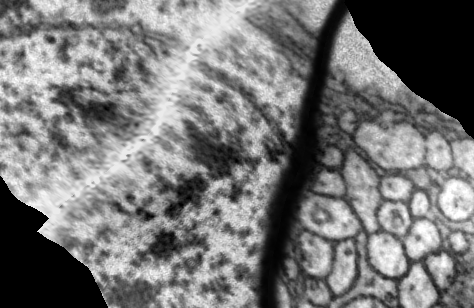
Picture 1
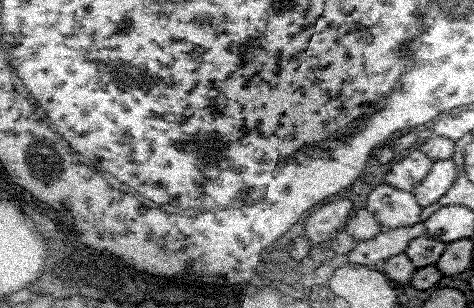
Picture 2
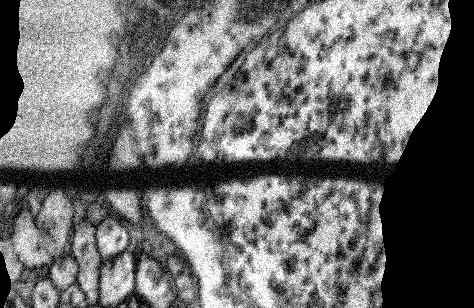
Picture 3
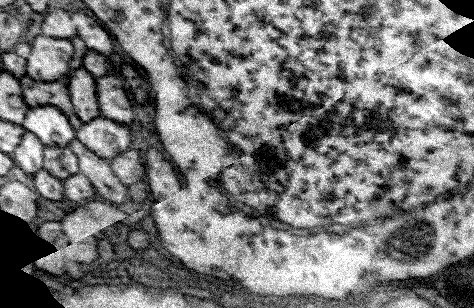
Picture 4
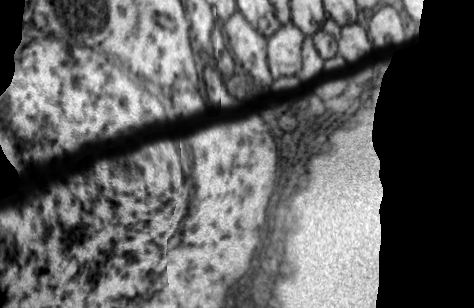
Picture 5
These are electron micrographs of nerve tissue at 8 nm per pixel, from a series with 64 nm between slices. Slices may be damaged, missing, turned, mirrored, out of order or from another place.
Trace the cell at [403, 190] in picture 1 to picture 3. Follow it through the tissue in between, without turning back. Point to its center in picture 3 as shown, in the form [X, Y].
[62, 274]

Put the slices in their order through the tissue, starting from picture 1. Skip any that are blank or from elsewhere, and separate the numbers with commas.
1, 2, 4, 3, 5

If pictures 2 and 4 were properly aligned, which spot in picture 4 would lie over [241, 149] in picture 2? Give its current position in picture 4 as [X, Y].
[275, 123]

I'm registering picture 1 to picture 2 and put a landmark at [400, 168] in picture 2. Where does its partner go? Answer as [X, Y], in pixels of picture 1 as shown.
[305, 247]

